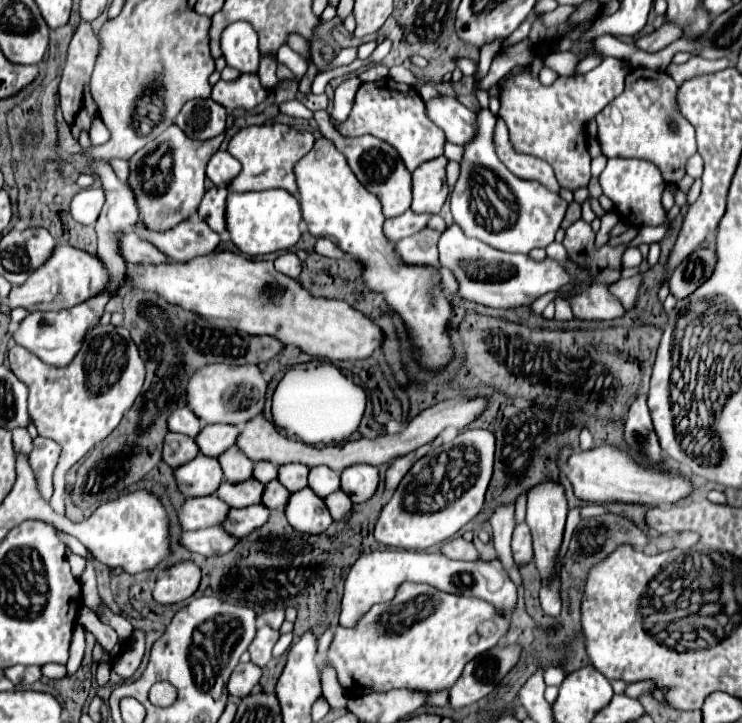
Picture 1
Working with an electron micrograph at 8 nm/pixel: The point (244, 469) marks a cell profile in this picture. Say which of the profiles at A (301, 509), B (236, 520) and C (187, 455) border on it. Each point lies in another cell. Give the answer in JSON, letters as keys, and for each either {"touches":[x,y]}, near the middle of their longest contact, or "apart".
{"A":"apart","B":"apart","C":"apart"}

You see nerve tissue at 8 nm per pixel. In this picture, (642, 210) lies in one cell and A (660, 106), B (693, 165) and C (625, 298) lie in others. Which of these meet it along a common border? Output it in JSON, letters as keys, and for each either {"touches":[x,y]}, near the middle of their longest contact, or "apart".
{"A":{"touches":[643,160]},"B":"apart","C":"apart"}

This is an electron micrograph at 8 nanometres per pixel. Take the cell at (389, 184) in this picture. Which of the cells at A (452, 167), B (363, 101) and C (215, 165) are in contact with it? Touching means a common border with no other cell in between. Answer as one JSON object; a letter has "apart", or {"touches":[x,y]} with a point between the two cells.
{"A":"apart","B":{"touches":[377,138]},"C":"apart"}

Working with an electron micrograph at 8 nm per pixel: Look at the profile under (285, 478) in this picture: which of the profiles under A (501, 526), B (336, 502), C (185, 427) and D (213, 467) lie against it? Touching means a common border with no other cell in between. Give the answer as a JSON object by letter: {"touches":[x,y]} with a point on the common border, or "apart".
{"A":"apart","B":"apart","C":"apart","D":"apart"}

